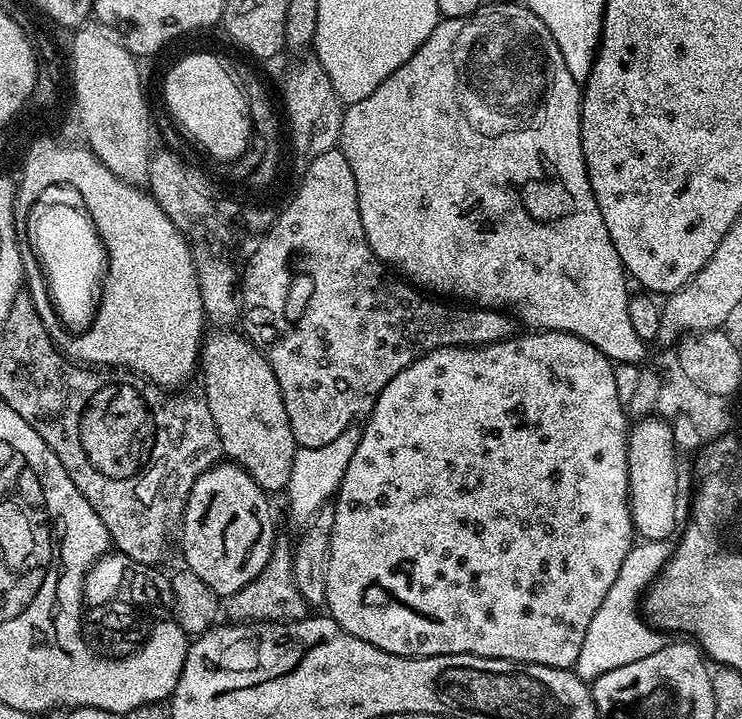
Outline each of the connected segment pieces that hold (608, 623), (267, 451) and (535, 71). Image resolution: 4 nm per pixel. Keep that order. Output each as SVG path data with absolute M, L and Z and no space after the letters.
M668 540L640 542L628 551L622 562L622 570L618 570L618 578L614 578L614 586L606 590L606 598L602 598L598 614L590 618L586 638L582 638L582 650L578 650L574 665L574 671L581 680L594 681L602 674L610 674L610 670L618 670L618 666L630 666L630 662L639 662L654 654L654 650L662 650L666 642L665 633L653 628L644 619L642 597L656 575L664 569L673 551L673 545Z
M215 328L205 331L200 346L199 371L204 371L203 399L208 401L210 414L214 414L214 426L218 426L220 446L223 455L233 464L239 464L258 482L258 486L269 494L283 493L290 482L290 470L294 466L297 442L290 430L290 418L286 418L286 406L282 402L282 390L274 370L260 349L247 335L229 328Z
M523 3L492 4L489 8L487 5L472 16L441 19L430 38L426 38L415 54L402 62L402 66L398 66L398 70L394 70L394 74L390 74L390 78L374 90L374 94L362 98L362 102L347 105L338 147L346 162L350 162L350 170L354 170L362 230L370 242L370 250L374 250L381 264L397 273L405 272L400 274L417 289L444 298L465 296L469 305L507 310L519 323L521 320L529 324L529 329L569 332L602 350L602 354L616 364L640 366L648 356L649 345L638 338L630 323L630 280L624 271L624 263L618 258L618 250L614 250L614 242L610 242L610 230L606 230L606 222L602 222L602 210L598 210L598 202L590 186L582 150L581 95L581 85L572 77L570 70L566 70L562 50L558 50L558 42L554 42L554 34L546 30L542 18L535 16Z

